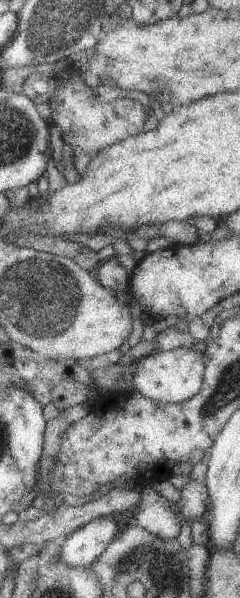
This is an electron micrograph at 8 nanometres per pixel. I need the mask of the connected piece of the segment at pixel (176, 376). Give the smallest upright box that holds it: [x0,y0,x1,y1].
[132,347,204,404]

